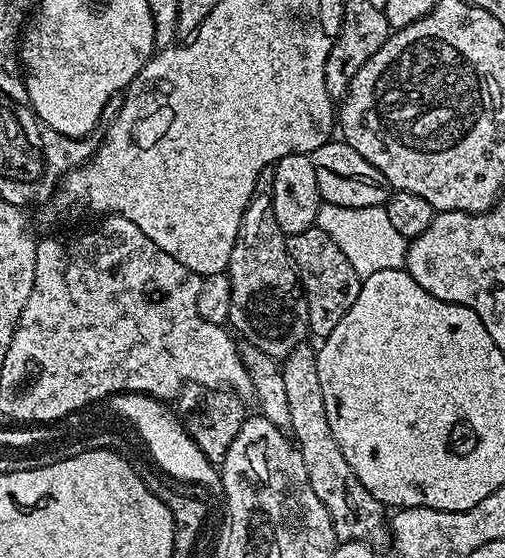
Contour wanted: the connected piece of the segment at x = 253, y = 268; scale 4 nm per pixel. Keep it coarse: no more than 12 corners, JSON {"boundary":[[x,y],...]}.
{"boundary":[[259,173],[228,268],[230,317],[281,361],[299,346],[300,280]]}

